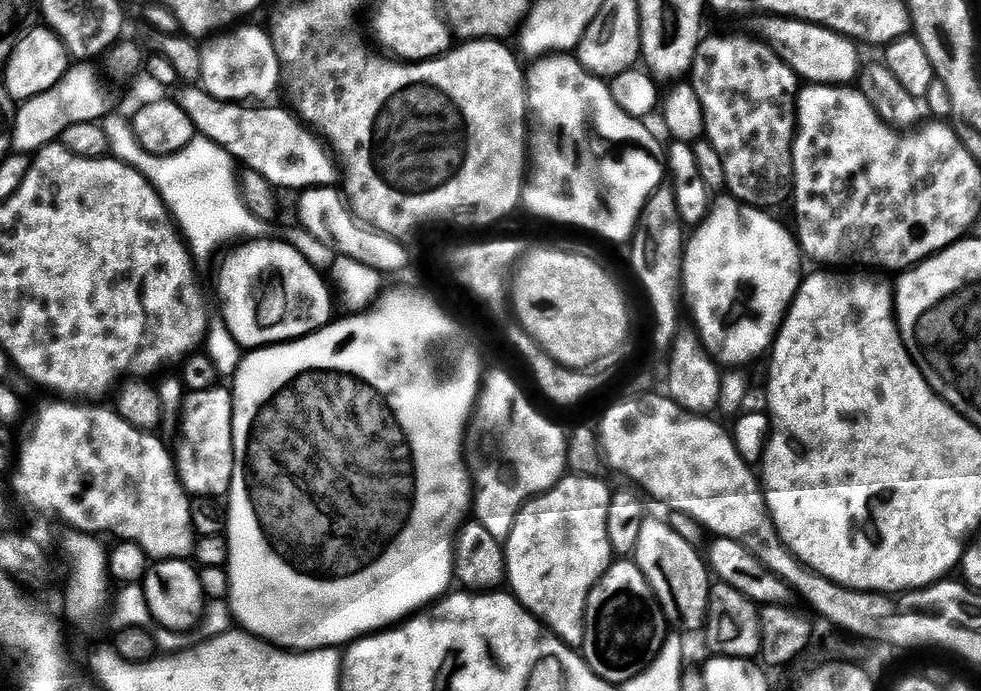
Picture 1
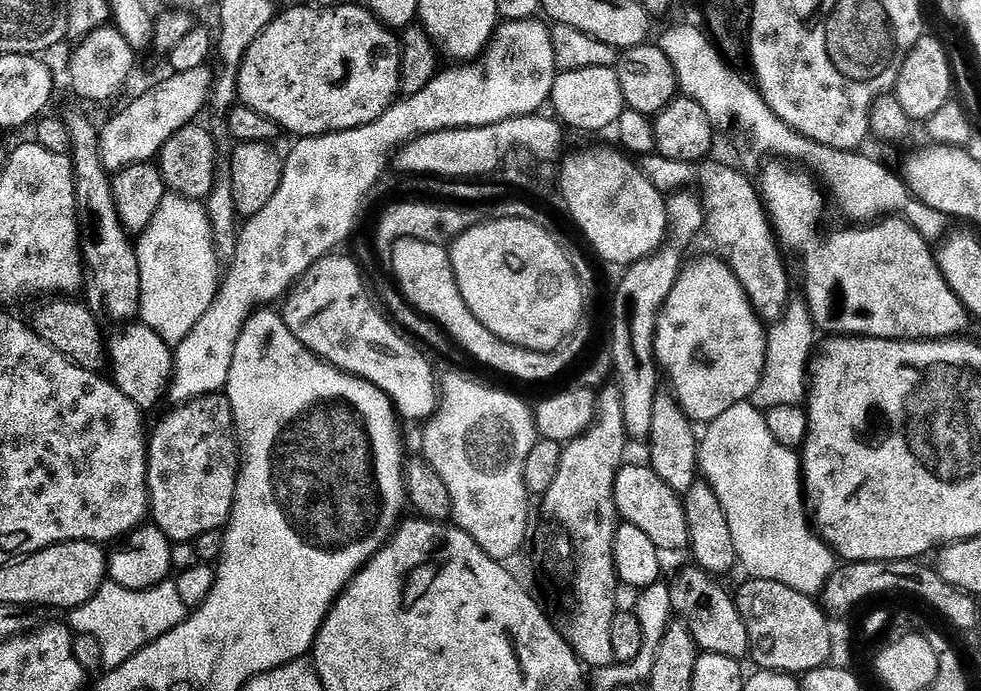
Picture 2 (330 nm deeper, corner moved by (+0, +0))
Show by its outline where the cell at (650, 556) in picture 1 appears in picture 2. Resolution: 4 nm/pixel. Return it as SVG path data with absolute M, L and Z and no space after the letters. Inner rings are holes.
M689 566L685 572L680 572L676 576L676 581L671 581L672 590L672 610L679 619L690 630L690 634L694 638L697 649L701 653L713 652L714 654L722 654L728 656L731 660L743 661L748 656L748 635L746 634L746 626L742 622L740 612L736 608L735 599L731 595L728 596L719 588L717 581L708 573L701 571L700 568Z

